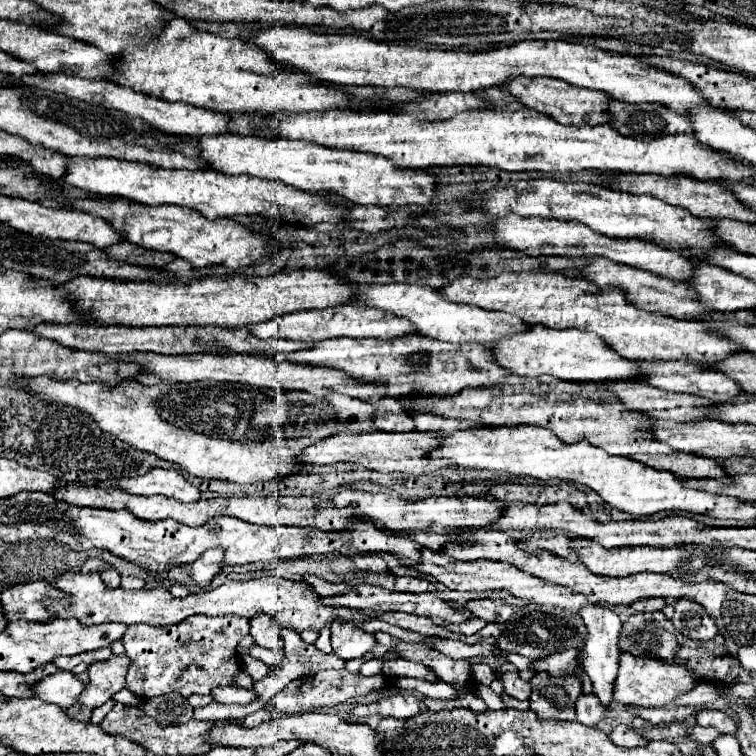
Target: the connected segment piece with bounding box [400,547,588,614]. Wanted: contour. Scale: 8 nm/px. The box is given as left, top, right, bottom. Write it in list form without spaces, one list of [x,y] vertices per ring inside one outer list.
[[[422,547],[422,562],[412,562],[412,560],[400,560],[400,564],[416,568],[422,574],[432,575],[438,582],[442,582],[446,588],[450,590],[474,590],[474,592],[486,592],[486,590],[508,590],[514,596],[522,596],[528,598],[536,604],[550,604],[550,606],[558,606],[564,610],[570,610],[572,614],[580,614],[582,606],[588,604],[588,598],[582,598],[582,594],[572,594],[570,590],[566,590],[564,586],[558,584],[550,584],[544,582],[540,578],[534,578],[526,572],[520,572],[514,566],[508,566],[504,562],[494,562],[494,560],[474,560],[474,562],[456,562],[450,556],[441,555],[428,548]]]

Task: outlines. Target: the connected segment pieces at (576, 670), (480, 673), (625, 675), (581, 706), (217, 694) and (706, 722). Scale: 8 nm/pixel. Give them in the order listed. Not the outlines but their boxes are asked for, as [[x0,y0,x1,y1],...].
[[532,648,586,680],[471,663,496,686],[612,652,696,706],[576,696,608,726],[212,686,256,704],[696,710,738,736]]

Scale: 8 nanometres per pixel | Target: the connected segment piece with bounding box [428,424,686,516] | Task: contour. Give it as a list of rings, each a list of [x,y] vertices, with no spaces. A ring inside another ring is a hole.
[[[532,424],[518,426],[484,426],[456,432],[434,432],[440,446],[430,450],[430,460],[448,460],[458,468],[488,468],[516,476],[532,476],[544,482],[564,480],[584,484],[598,492],[598,496],[622,512],[636,516],[650,516],[654,512],[672,510],[674,504],[686,504],[686,488],[670,472],[654,470],[642,462],[610,456],[590,442],[564,444],[550,430]]]

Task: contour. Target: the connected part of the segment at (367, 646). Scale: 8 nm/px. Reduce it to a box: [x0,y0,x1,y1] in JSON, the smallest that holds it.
[330,622,376,660]

